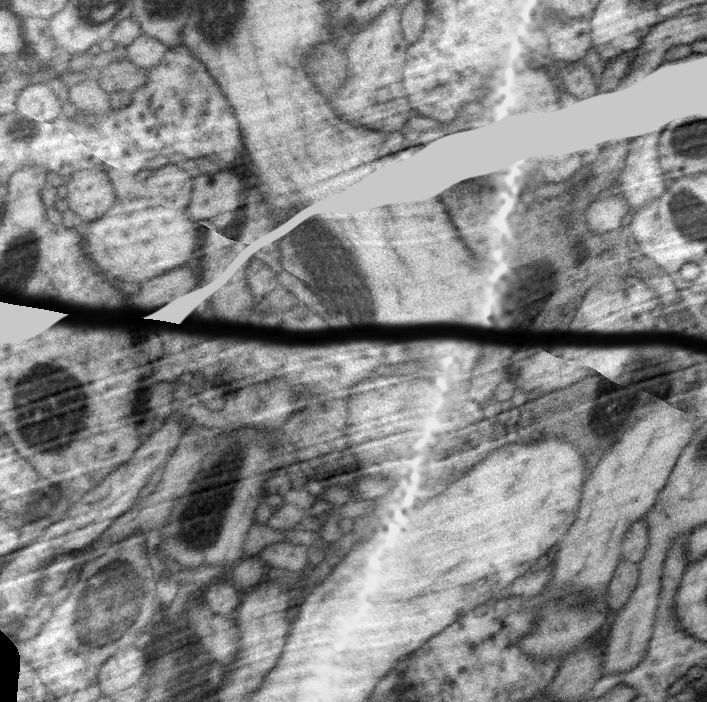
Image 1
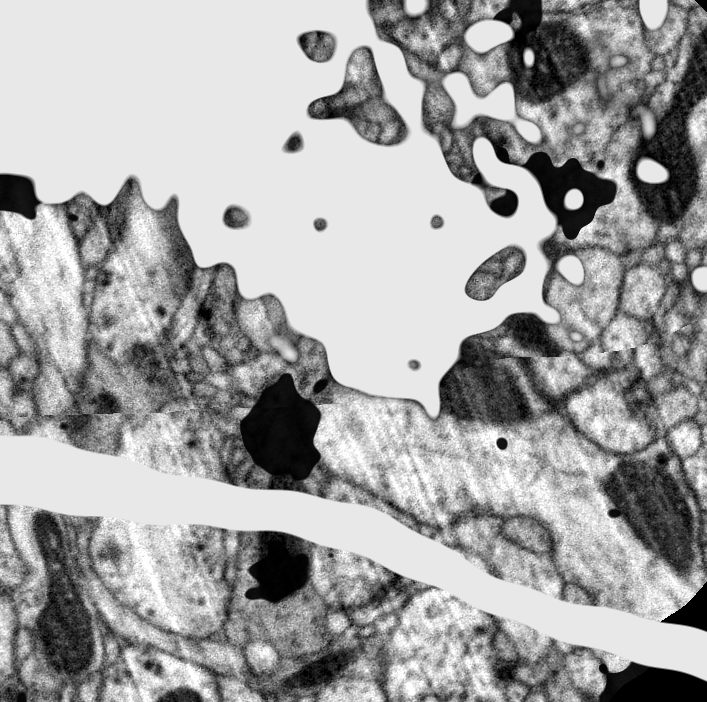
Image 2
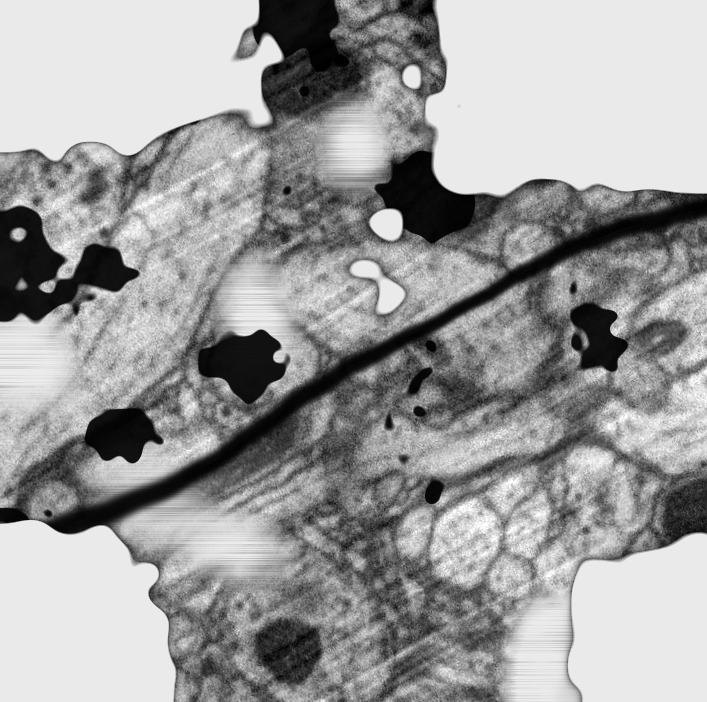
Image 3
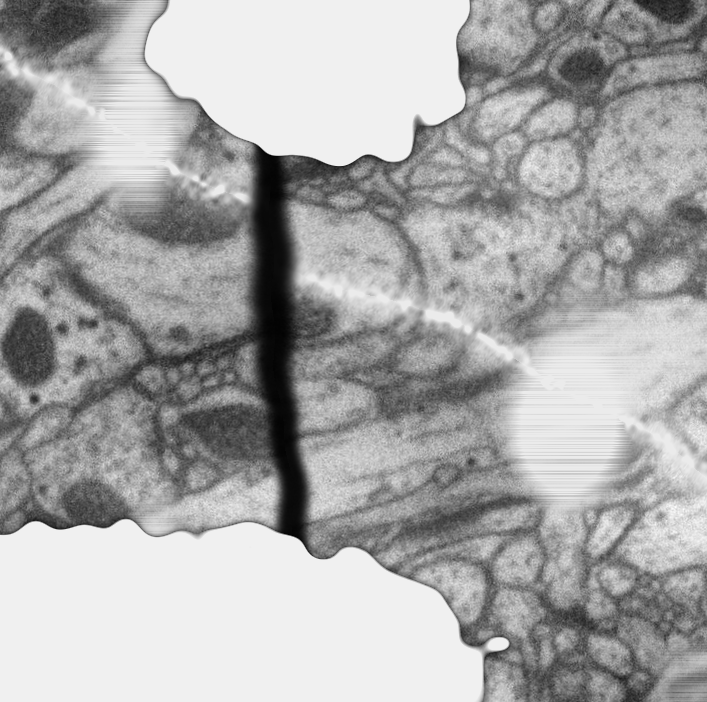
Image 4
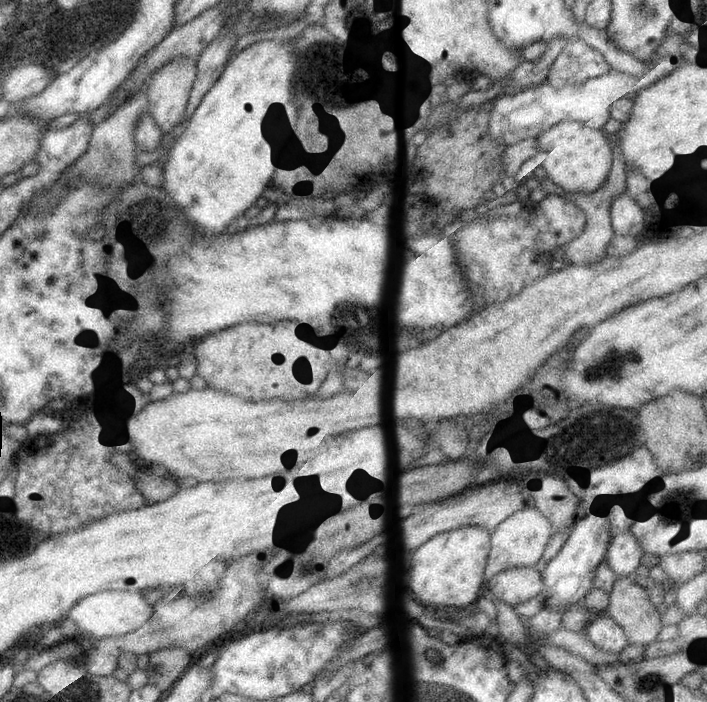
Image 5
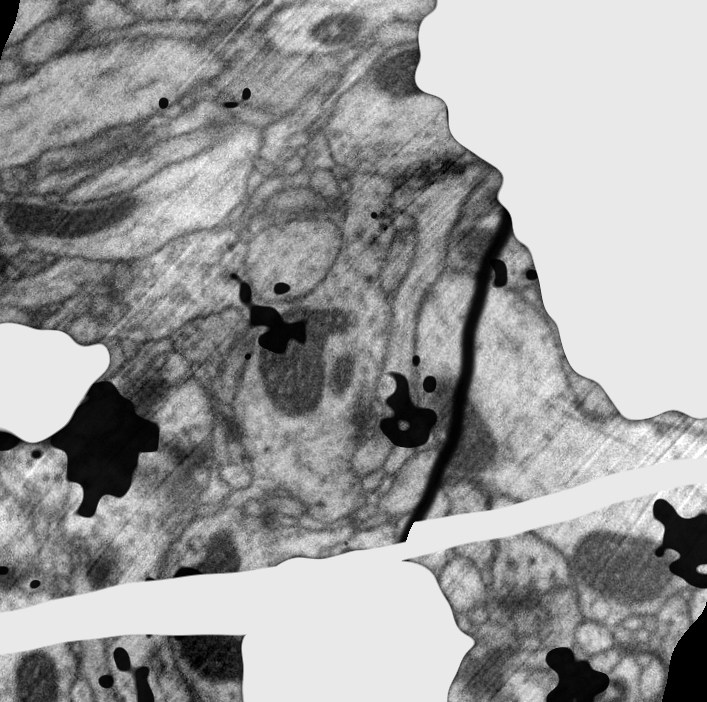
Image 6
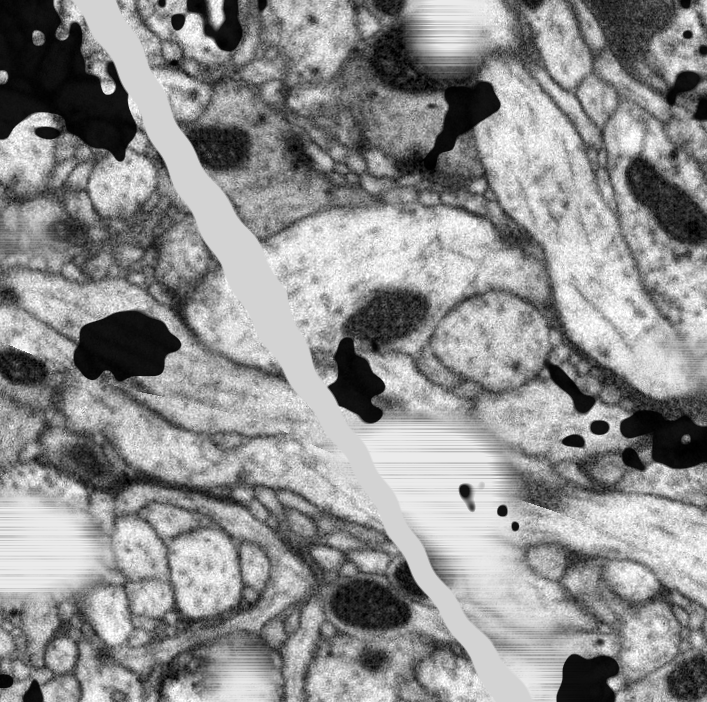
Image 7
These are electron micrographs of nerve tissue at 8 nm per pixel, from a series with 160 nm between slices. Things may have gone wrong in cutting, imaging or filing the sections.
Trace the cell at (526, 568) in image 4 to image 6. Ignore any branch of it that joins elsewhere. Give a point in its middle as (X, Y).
(461, 585)

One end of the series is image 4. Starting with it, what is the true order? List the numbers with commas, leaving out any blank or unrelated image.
4, 5, 7, 3, 1, 2, 6

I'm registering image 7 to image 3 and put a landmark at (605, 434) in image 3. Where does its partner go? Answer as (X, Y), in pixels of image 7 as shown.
(54, 453)

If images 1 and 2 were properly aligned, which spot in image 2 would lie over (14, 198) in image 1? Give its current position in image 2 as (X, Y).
(705, 229)

